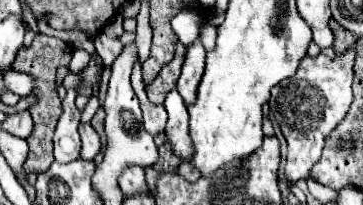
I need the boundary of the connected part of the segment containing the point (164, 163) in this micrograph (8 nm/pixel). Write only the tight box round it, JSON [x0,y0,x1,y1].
[145,139,181,189]

